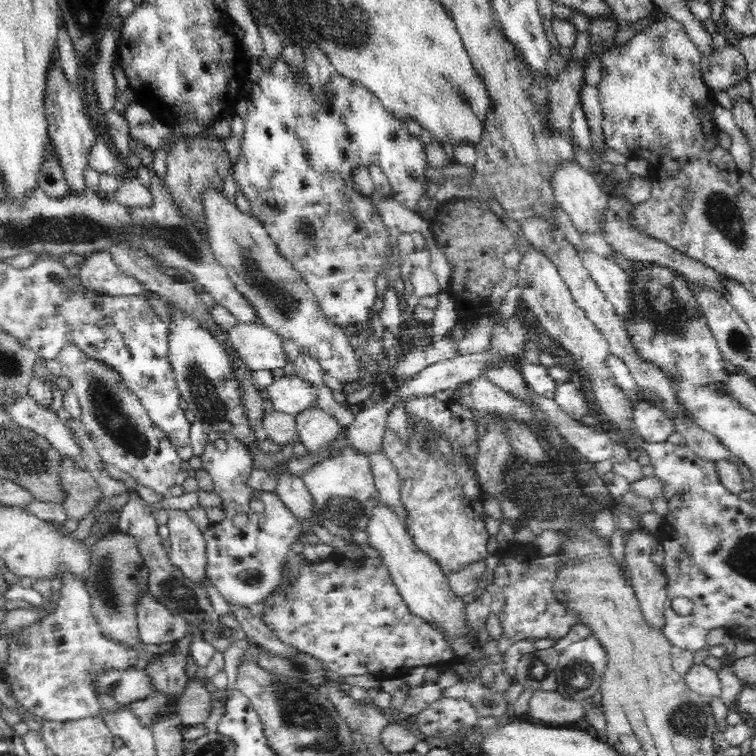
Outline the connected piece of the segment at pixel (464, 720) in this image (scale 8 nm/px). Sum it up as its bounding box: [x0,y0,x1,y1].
[416,696,478,733]

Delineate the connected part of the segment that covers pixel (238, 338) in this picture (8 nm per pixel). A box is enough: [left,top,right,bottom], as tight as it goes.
[227,324,288,370]

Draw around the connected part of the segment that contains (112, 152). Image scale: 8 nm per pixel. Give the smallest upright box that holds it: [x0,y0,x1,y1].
[88,138,128,182]

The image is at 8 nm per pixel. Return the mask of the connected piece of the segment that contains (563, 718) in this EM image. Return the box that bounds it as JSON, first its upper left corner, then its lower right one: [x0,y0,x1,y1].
[528,689,584,726]

